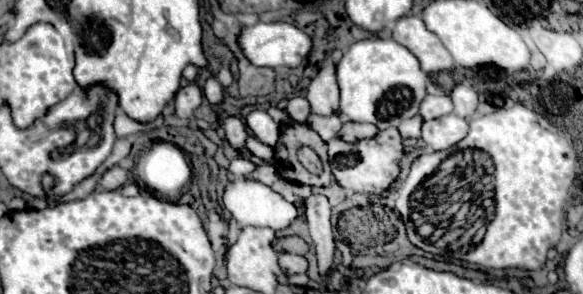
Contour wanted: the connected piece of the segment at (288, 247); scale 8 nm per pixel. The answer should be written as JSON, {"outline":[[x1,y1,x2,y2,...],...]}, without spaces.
{"outline":[[289,236,289,238,281,238,281,250,283,252,293,252,293,254,305,254,307,252,307,244,299,238,299,236]]}

